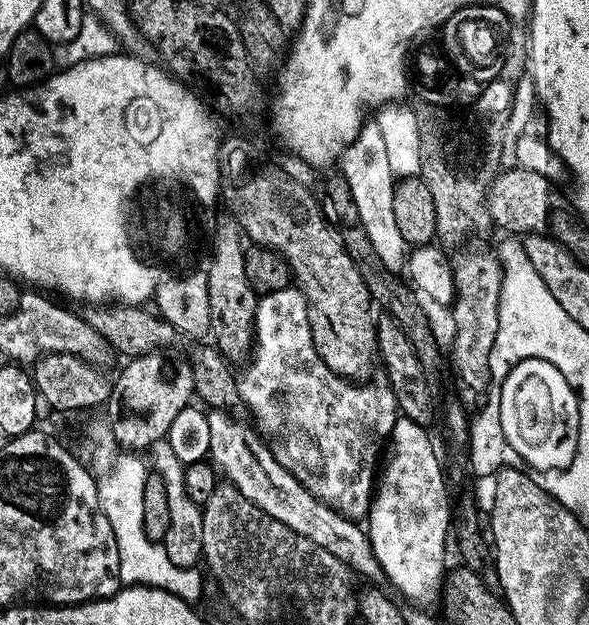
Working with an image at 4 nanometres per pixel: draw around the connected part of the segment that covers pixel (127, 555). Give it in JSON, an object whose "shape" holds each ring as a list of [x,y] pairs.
{"shape":[[[122,452],[116,457],[108,473],[100,478],[102,493],[101,508],[107,514],[111,529],[114,531],[119,544],[119,576],[125,587],[146,585],[148,588],[164,589],[168,593],[181,597],[191,604],[202,596],[204,582],[195,568],[176,567],[168,559],[163,543],[151,540],[145,534],[142,522],[143,487],[148,475],[147,465],[140,460],[139,455],[132,452]]]}

